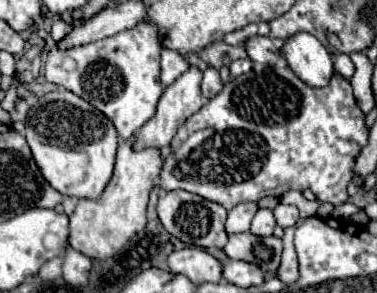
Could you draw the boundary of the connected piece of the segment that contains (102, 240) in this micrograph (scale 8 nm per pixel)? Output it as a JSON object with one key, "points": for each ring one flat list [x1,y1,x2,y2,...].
{"points":[[132,138,122,142,118,146,112,180,108,182,100,198,78,200,76,210,70,216,68,246,92,260,106,260,120,252,124,244,146,226,148,194,154,186,154,180,160,176,162,164,164,162,160,158,160,150,146,148,140,152,132,152]]}

